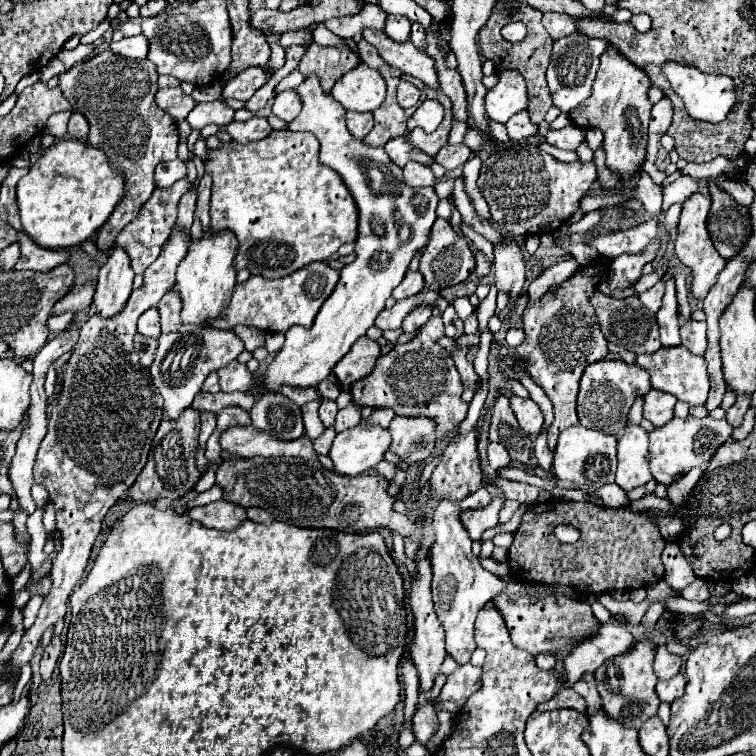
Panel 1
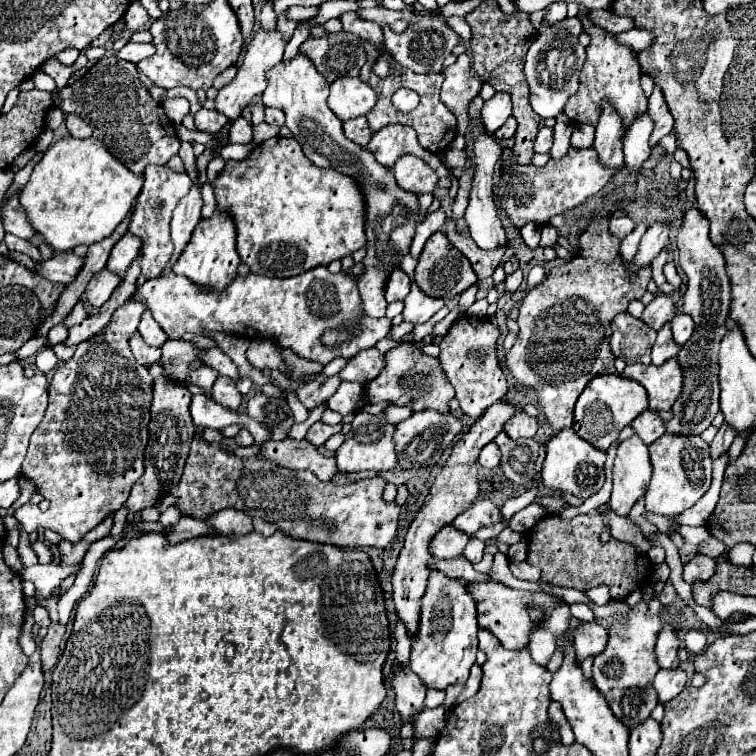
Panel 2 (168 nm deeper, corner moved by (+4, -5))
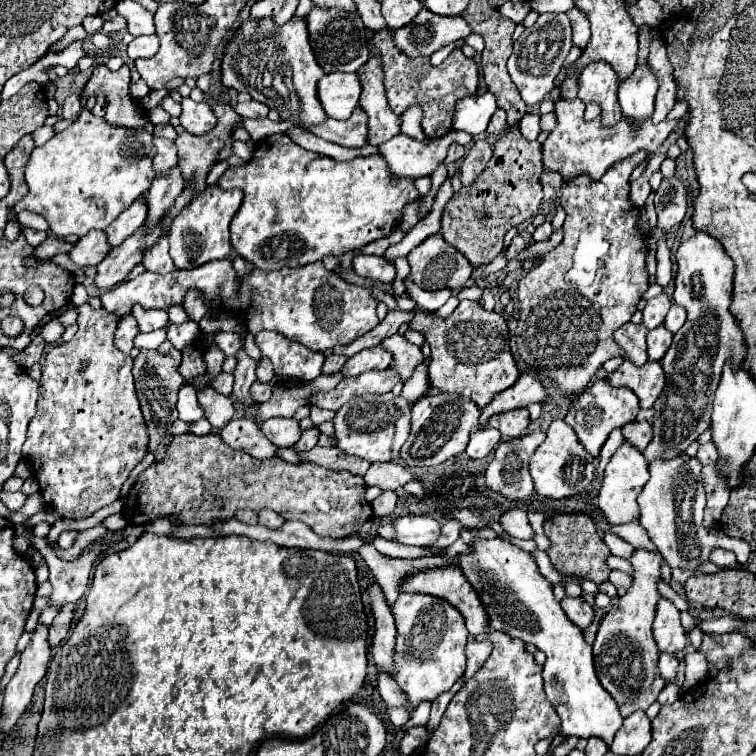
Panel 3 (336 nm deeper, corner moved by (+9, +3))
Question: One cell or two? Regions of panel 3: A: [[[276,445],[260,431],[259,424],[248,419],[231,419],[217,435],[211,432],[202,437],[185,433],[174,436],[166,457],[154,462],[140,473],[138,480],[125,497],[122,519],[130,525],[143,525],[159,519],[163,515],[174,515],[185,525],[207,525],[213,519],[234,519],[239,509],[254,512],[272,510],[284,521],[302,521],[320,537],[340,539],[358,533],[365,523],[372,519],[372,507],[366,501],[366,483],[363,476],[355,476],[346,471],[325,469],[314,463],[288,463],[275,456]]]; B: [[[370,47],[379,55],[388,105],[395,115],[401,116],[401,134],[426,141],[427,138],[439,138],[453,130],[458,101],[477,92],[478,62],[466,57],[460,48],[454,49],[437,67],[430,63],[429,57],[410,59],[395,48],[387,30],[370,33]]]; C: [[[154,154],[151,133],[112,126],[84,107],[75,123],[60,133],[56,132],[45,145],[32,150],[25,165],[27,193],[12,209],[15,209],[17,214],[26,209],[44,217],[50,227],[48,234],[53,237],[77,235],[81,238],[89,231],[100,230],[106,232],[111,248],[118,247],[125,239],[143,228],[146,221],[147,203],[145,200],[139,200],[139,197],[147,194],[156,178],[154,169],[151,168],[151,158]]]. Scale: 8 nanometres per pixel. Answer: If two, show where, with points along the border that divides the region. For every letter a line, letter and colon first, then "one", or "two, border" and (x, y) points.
A: two, border (219, 434), (234, 449), (247, 452), (260, 459), (274, 456)
B: two, border (401, 116), (409, 107), (416, 106), (421, 113), (420, 126), (426, 138)
C: two, border (138, 200), (134, 200), (105, 230)

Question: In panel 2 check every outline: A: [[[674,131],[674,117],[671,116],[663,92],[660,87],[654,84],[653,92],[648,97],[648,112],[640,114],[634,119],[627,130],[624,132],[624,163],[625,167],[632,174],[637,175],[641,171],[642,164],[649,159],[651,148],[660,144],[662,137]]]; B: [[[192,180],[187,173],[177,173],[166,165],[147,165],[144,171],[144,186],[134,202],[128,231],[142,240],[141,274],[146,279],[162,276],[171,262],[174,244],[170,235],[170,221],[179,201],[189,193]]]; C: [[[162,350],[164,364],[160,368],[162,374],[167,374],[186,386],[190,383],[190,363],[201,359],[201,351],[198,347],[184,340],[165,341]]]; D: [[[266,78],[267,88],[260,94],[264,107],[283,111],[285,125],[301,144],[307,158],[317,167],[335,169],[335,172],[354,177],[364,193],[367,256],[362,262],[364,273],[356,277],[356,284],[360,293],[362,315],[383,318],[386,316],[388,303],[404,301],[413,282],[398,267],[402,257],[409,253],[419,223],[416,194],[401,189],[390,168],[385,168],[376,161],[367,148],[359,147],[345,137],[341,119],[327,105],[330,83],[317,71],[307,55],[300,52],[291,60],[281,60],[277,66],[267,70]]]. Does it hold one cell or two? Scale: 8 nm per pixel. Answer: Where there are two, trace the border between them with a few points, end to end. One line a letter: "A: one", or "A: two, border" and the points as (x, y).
A: two, border (648, 112), (654, 123), (648, 141), (651, 146)
B: one
C: one
D: two, border (397, 268), (389, 274), (384, 284), (383, 297), (388, 302)

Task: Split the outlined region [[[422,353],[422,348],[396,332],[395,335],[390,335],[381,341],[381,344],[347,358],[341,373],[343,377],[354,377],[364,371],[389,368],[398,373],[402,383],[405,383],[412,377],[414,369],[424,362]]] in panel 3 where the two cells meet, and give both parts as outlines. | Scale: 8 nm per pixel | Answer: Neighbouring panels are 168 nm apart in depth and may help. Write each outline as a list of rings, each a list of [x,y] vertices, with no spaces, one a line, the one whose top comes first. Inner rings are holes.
[[[396,332],[395,335],[386,337],[381,344],[391,353],[392,362],[389,369],[398,373],[402,383],[405,383],[412,377],[414,369],[424,362],[422,348],[414,345],[410,340],[406,340],[403,335]]]
[[[382,344],[359,351],[353,357],[347,358],[342,366],[343,377],[359,376],[364,371],[385,370],[392,362],[392,356]]]

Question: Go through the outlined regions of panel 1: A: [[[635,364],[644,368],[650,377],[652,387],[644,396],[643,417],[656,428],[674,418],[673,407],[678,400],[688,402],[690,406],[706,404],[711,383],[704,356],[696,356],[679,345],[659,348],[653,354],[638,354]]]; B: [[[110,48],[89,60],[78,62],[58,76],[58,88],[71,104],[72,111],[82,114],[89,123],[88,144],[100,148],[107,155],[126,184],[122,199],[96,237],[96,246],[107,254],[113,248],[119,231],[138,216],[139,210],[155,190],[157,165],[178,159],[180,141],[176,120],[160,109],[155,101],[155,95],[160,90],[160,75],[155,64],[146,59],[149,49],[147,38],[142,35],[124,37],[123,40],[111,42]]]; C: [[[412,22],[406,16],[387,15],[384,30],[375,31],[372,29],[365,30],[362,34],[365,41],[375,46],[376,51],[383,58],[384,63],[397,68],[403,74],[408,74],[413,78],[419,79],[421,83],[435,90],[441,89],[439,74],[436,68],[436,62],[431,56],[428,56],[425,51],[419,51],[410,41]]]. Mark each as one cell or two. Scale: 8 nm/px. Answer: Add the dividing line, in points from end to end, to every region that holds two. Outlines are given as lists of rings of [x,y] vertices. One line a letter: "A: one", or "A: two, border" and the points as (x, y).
A: two, border (652, 387), (674, 395), (678, 399)
B: two, border (109, 51), (128, 58), (145, 59)
C: two, border (384, 30), (396, 42), (409, 41)

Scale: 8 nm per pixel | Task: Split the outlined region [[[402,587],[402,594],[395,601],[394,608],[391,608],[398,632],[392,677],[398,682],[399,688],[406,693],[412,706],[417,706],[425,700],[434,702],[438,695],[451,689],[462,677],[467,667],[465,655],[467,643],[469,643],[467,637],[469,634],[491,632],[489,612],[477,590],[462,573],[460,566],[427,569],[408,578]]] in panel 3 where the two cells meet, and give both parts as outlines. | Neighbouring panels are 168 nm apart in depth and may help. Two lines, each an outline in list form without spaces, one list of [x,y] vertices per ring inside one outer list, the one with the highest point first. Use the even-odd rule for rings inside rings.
[[[460,566],[427,569],[427,571],[416,573],[408,578],[402,587],[403,592],[427,593],[449,601],[464,616],[469,634],[478,635],[479,633],[489,634],[491,632],[489,612],[487,612],[486,606],[482,603],[482,598],[480,598],[477,590],[474,589],[474,586],[466,579],[465,574],[462,573]]]
[[[402,592],[395,601],[394,608],[391,608],[396,622],[398,638],[396,640],[394,680],[406,696],[412,706],[417,706],[420,702],[434,699],[438,695],[448,691],[458,681],[467,667],[467,657],[465,655],[467,637],[469,635],[464,616],[459,609],[452,606],[449,601],[427,593]]]

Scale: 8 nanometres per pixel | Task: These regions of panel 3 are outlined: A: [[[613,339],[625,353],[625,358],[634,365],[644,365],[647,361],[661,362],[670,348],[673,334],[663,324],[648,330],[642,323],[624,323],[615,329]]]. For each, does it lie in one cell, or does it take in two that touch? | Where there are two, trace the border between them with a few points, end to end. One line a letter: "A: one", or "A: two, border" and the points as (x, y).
A: two, border (648, 330), (646, 333), (646, 353), (649, 359)

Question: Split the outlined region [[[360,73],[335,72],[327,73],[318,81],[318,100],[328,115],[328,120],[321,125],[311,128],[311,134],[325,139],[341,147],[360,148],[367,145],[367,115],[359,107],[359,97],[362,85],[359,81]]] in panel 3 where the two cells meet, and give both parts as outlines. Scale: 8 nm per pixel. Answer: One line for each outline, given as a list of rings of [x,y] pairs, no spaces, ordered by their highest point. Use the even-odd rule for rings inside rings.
[[[327,73],[318,81],[318,100],[328,118],[345,120],[359,106],[360,73]]]
[[[357,106],[350,118],[338,120],[328,118],[321,125],[310,129],[314,136],[325,139],[341,147],[360,148],[367,145],[367,115]]]

